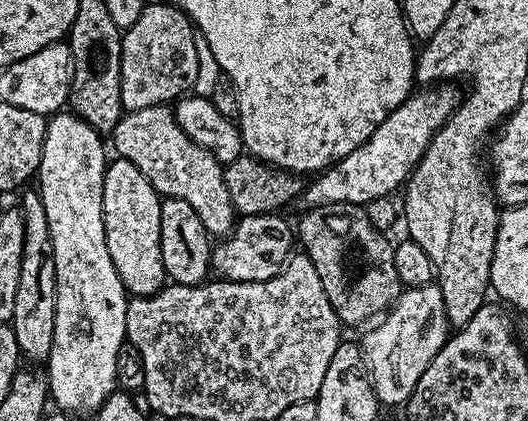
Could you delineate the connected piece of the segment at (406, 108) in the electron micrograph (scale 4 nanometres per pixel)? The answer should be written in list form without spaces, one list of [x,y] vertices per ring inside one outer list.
[[[439,83],[424,88],[427,89],[424,93],[412,92],[402,105],[398,105],[387,116],[385,123],[381,123],[377,131],[373,131],[373,135],[369,135],[369,139],[357,147],[357,151],[349,151],[345,159],[308,180],[303,193],[298,197],[298,204],[303,204],[304,210],[329,203],[365,206],[373,199],[391,197],[394,189],[402,190],[411,172],[419,166],[419,160],[425,155],[433,135],[458,109],[461,93],[455,87],[451,83]]]

